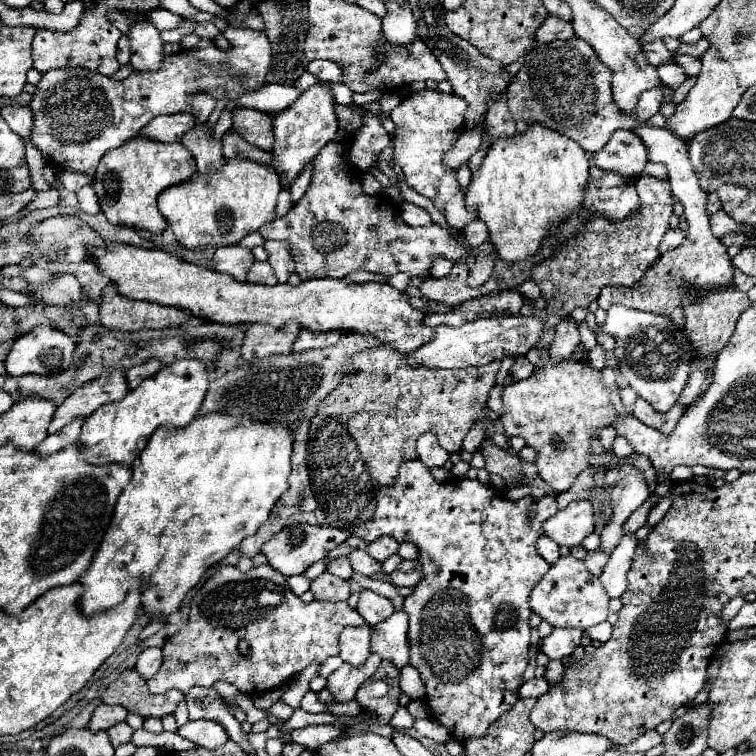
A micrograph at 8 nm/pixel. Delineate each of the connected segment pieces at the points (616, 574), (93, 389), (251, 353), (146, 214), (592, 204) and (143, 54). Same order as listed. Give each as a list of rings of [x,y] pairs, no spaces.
[[[624,534],[620,544],[610,554],[610,560],[600,576],[600,582],[610,598],[620,598],[626,592],[626,574],[632,566],[632,556],[638,540],[636,534]]]
[[[110,370],[104,376],[84,384],[82,388],[74,390],[54,412],[54,418],[48,426],[48,434],[56,434],[74,418],[88,418],[100,406],[108,402],[118,402],[128,394],[126,378],[120,370]]]
[[[288,322],[282,330],[266,324],[250,324],[240,348],[240,356],[244,360],[256,360],[272,354],[290,354],[298,332],[300,326],[296,322]]]
[[[132,138],[120,148],[108,150],[102,156],[102,162],[94,176],[94,190],[98,196],[100,210],[104,212],[108,222],[122,228],[162,234],[168,228],[168,222],[158,212],[158,194],[170,186],[188,182],[194,174],[194,156],[182,144],[162,144],[146,142],[146,138]]]
[[[608,172],[598,180],[590,180],[586,188],[584,210],[604,212],[610,220],[624,220],[638,210],[638,194],[634,190],[636,178],[622,178],[622,174]]]
[[[136,20],[130,24],[130,52],[132,52],[132,68],[136,72],[146,70],[158,70],[164,58],[164,42],[160,38],[160,32],[146,20]]]

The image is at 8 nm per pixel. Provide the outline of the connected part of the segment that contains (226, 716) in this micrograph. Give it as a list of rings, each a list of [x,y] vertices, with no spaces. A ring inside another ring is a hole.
[[[192,686],[186,694],[186,704],[190,708],[190,720],[214,720],[218,724],[222,724],[222,728],[226,730],[226,734],[238,744],[242,746],[242,750],[246,750],[248,754],[254,754],[254,750],[250,748],[246,734],[240,728],[240,722],[230,714],[226,700],[216,692],[216,688],[202,688],[202,686]]]

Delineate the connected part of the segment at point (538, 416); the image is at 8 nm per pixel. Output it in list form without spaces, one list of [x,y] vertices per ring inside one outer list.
[[[564,358],[560,362],[547,359],[530,377],[525,380],[512,382],[510,386],[504,388],[502,392],[502,414],[500,422],[504,426],[506,436],[520,436],[526,440],[530,448],[536,450],[536,468],[538,476],[552,486],[556,494],[562,494],[570,490],[574,484],[576,476],[588,468],[590,464],[590,454],[592,454],[592,444],[590,440],[600,434],[600,428],[612,426],[618,418],[618,412],[612,406],[610,400],[610,390],[602,382],[602,372],[592,368],[588,360],[580,358]]]

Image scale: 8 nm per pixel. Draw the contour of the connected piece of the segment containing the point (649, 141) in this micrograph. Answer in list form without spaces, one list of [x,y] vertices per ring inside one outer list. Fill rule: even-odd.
[[[638,124],[634,128],[634,132],[646,144],[650,160],[662,162],[668,168],[672,194],[684,206],[684,218],[686,218],[690,228],[688,228],[686,240],[678,248],[662,254],[658,258],[658,262],[650,270],[646,270],[646,274],[634,286],[630,286],[630,288],[624,288],[624,286],[622,288],[620,286],[602,288],[602,292],[598,296],[598,306],[608,310],[610,304],[624,304],[628,308],[636,308],[636,310],[644,310],[644,312],[652,312],[652,314],[662,314],[662,316],[670,318],[675,326],[683,328],[685,318],[682,298],[680,298],[682,285],[690,284],[704,291],[714,288],[722,290],[722,288],[734,286],[734,266],[732,266],[730,256],[726,252],[728,248],[710,230],[710,214],[706,214],[708,194],[700,188],[698,176],[692,170],[686,142],[668,128],[652,128],[648,124]]]

